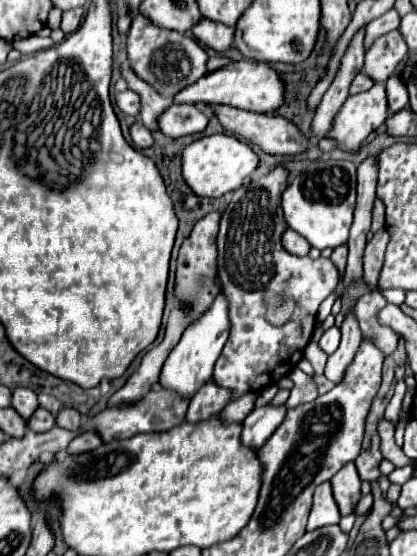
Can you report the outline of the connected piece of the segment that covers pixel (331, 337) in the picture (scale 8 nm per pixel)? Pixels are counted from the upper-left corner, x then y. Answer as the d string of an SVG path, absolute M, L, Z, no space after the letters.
M333 326L333 328L329 328L329 330L321 336L319 346L323 348L325 354L333 354L333 352L337 350L337 346L339 346L339 340L341 340L341 332L339 332L337 326Z

